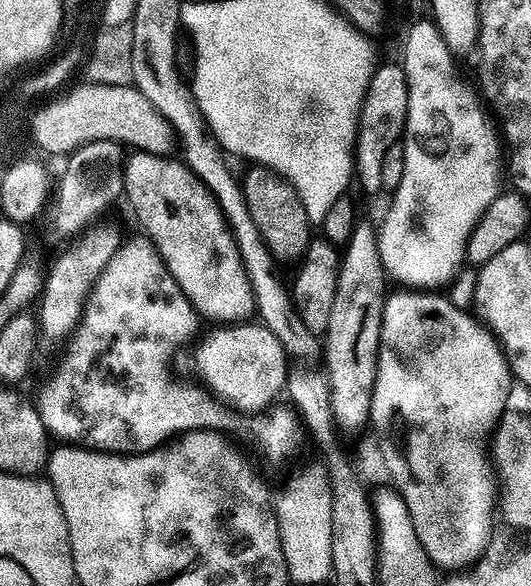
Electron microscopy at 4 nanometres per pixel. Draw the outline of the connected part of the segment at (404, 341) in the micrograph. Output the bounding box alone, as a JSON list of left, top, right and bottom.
[371,289,511,569]

